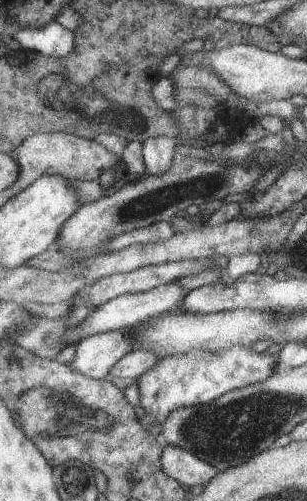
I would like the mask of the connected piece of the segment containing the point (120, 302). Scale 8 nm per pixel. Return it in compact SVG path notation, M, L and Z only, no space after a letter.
M169 282L163 285L158 285L149 291L139 293L124 293L118 295L101 305L98 305L78 327L74 329L66 329L64 331L64 339L66 341L77 341L84 339L93 334L100 334L112 330L131 328L134 323L141 323L148 320L154 315L160 315L168 309L172 309L187 295L188 291L182 289L178 283Z

